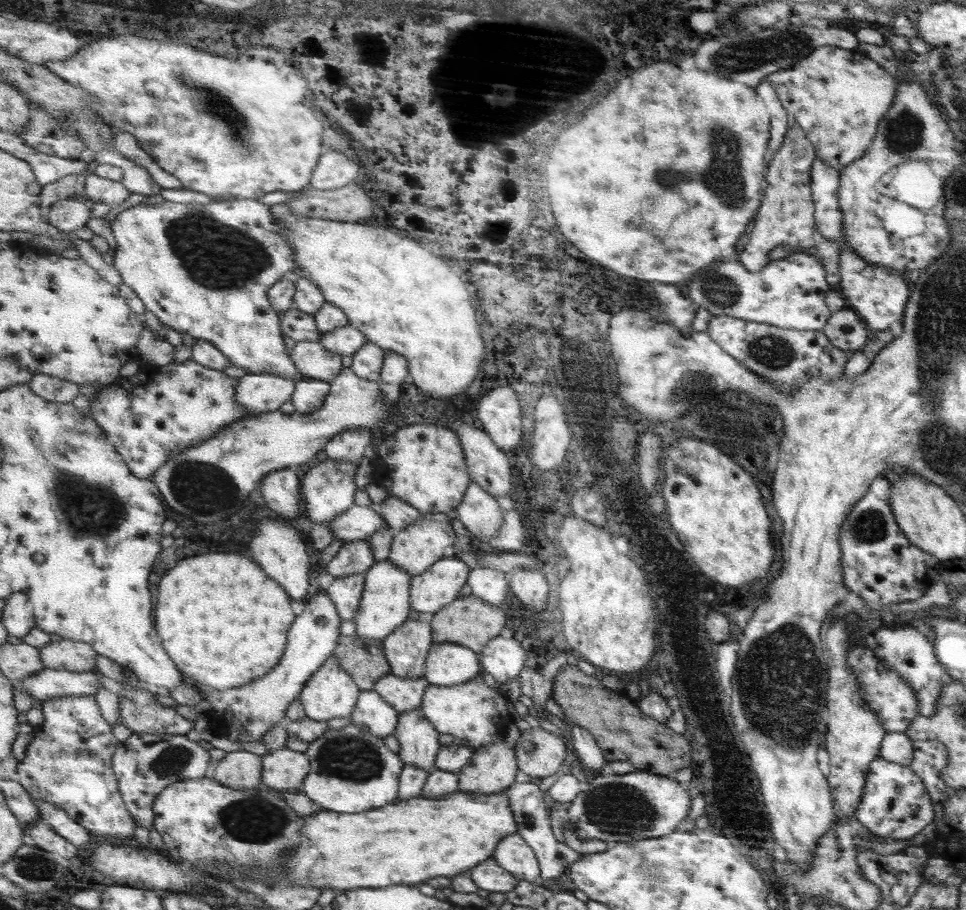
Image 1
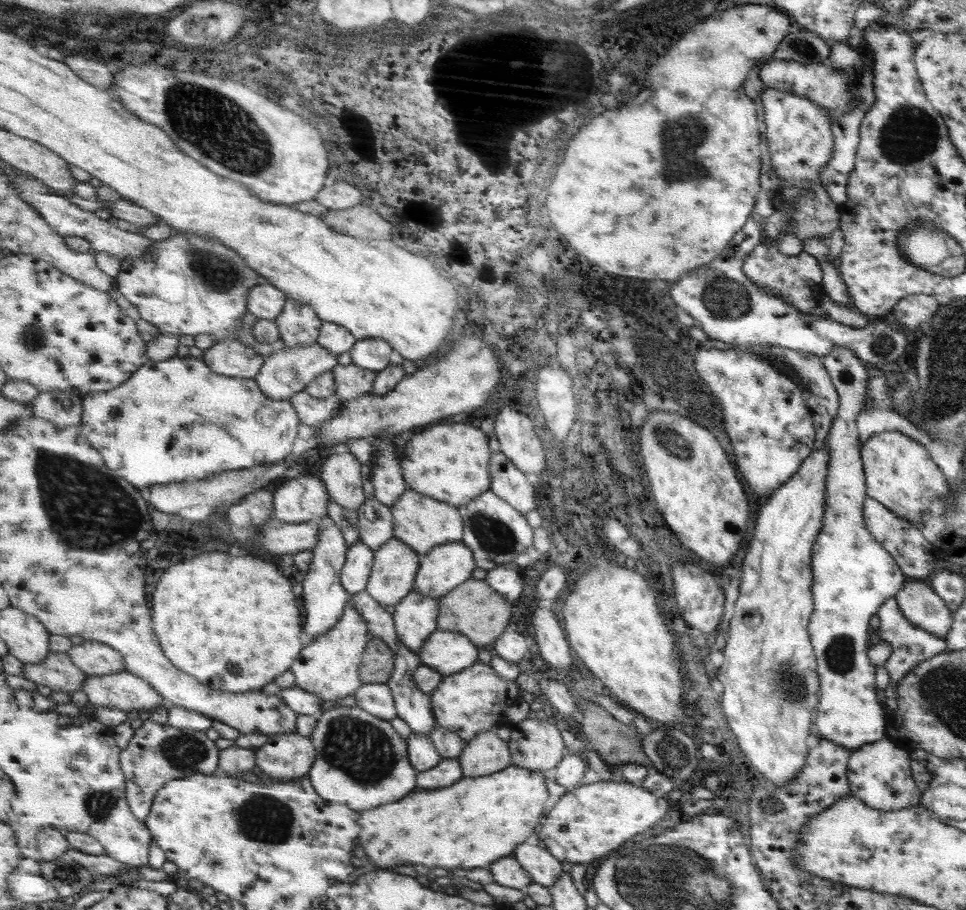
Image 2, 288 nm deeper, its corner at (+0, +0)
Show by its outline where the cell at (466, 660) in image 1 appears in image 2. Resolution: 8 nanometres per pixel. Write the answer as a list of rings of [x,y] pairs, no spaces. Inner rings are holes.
[[[437,630],[421,650],[421,662],[441,676],[461,674],[479,664],[479,646],[461,632]]]

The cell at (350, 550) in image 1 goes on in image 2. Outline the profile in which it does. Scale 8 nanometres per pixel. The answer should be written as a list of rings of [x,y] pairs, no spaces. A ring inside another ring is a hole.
[[[357,542],[349,548],[349,558],[343,570],[343,584],[351,596],[367,590],[375,562],[377,562],[377,552],[373,552],[373,548],[365,546],[363,542]]]

